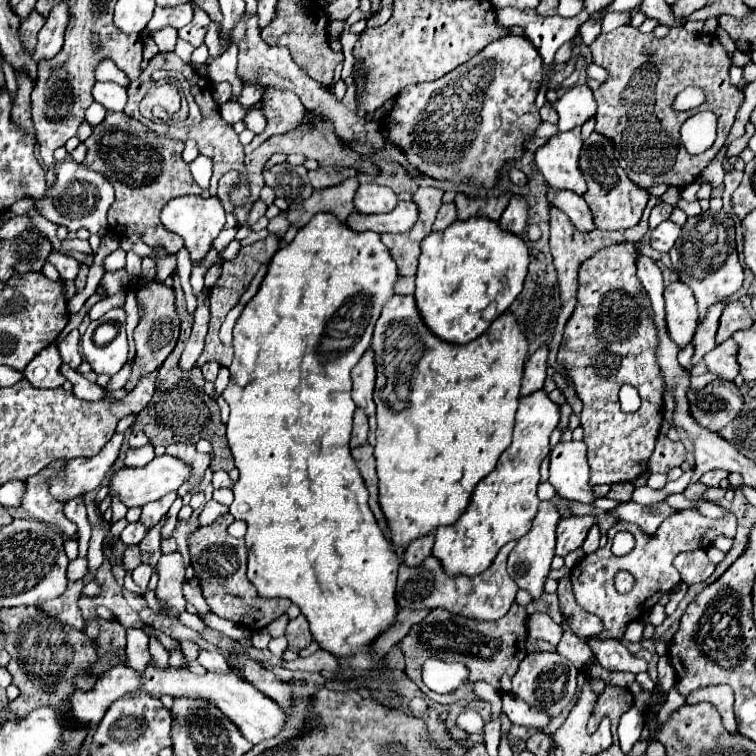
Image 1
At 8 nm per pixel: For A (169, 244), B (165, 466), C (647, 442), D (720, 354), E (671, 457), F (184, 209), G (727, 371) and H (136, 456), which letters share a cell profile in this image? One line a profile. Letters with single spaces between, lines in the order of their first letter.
A
B
C
D G
E
F
H

